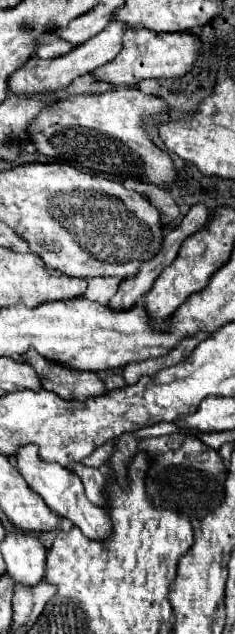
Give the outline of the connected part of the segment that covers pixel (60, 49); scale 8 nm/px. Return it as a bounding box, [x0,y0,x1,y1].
[37,33,73,59]

